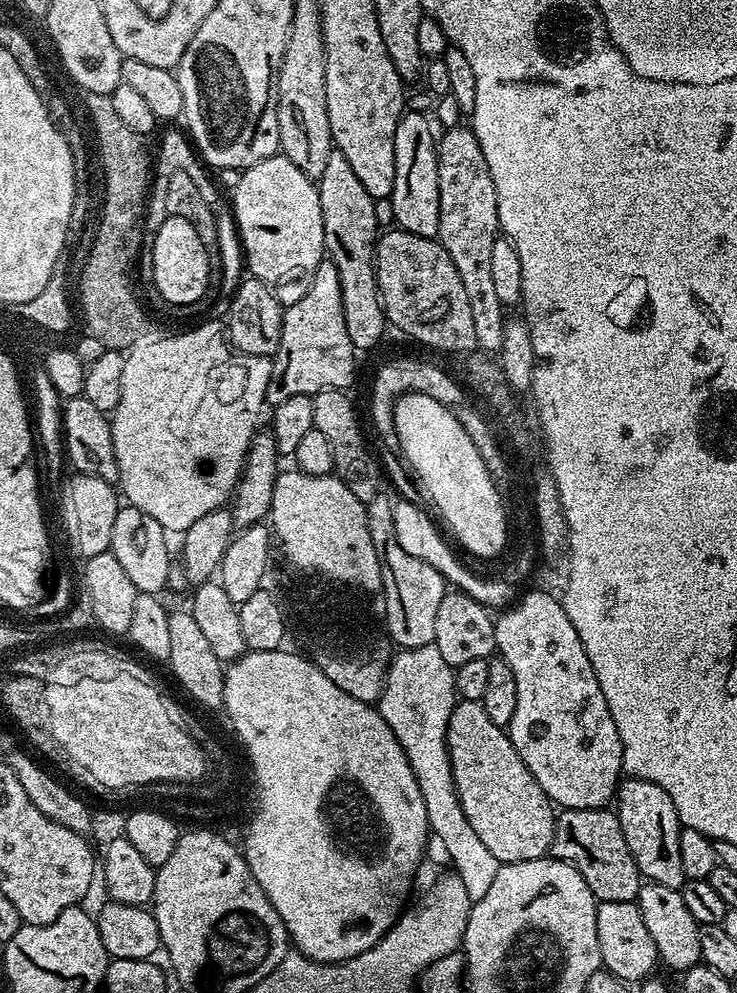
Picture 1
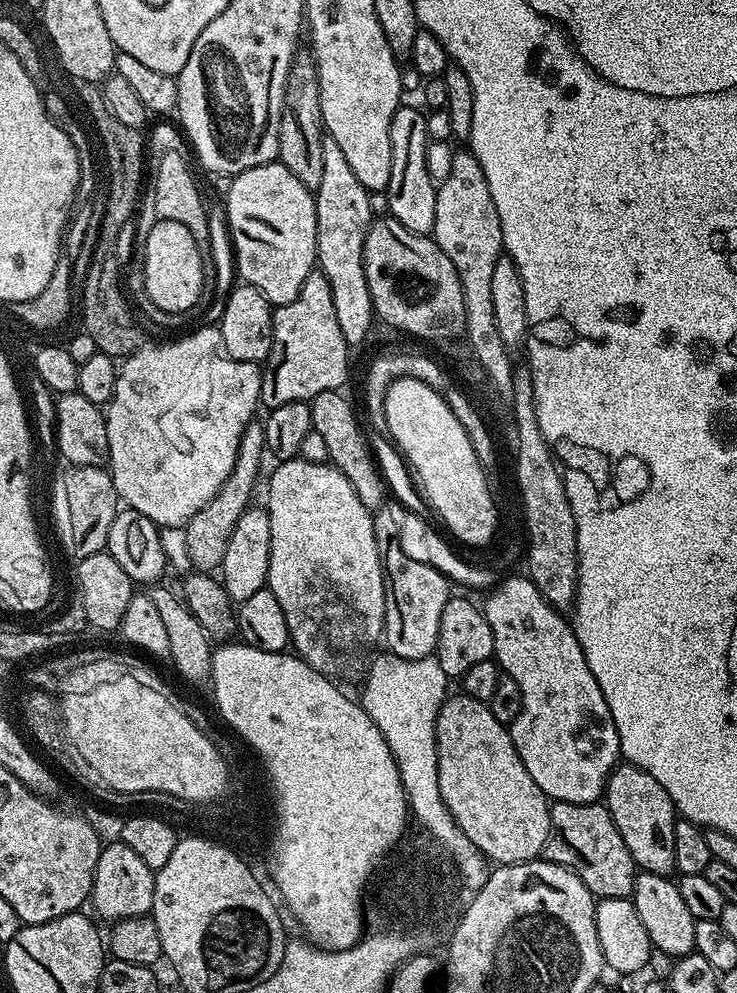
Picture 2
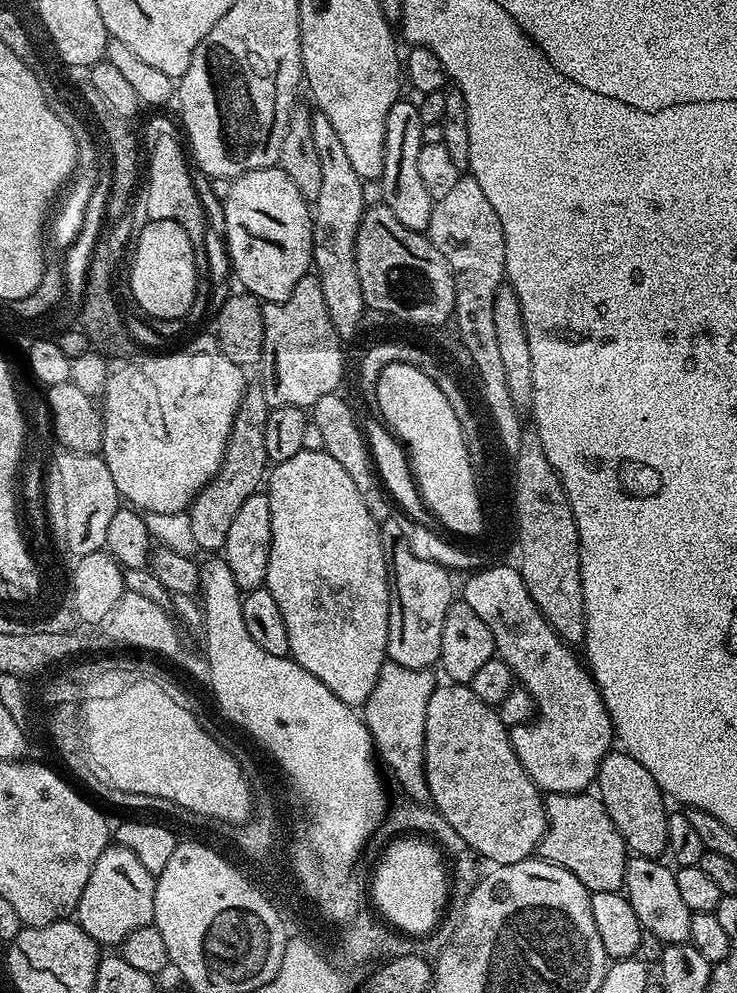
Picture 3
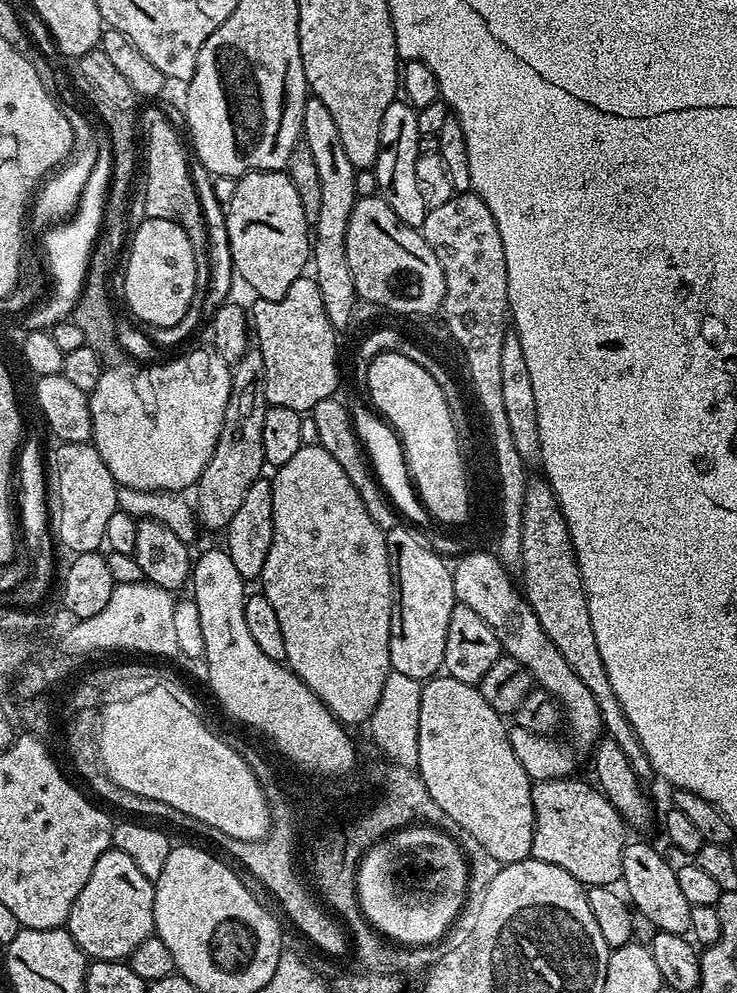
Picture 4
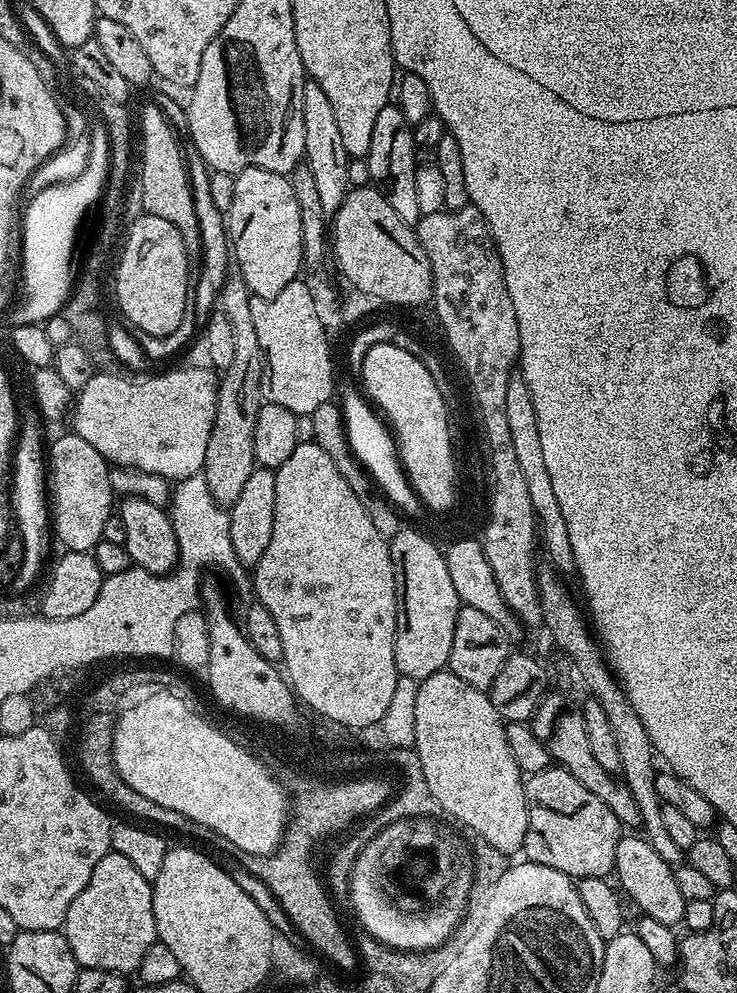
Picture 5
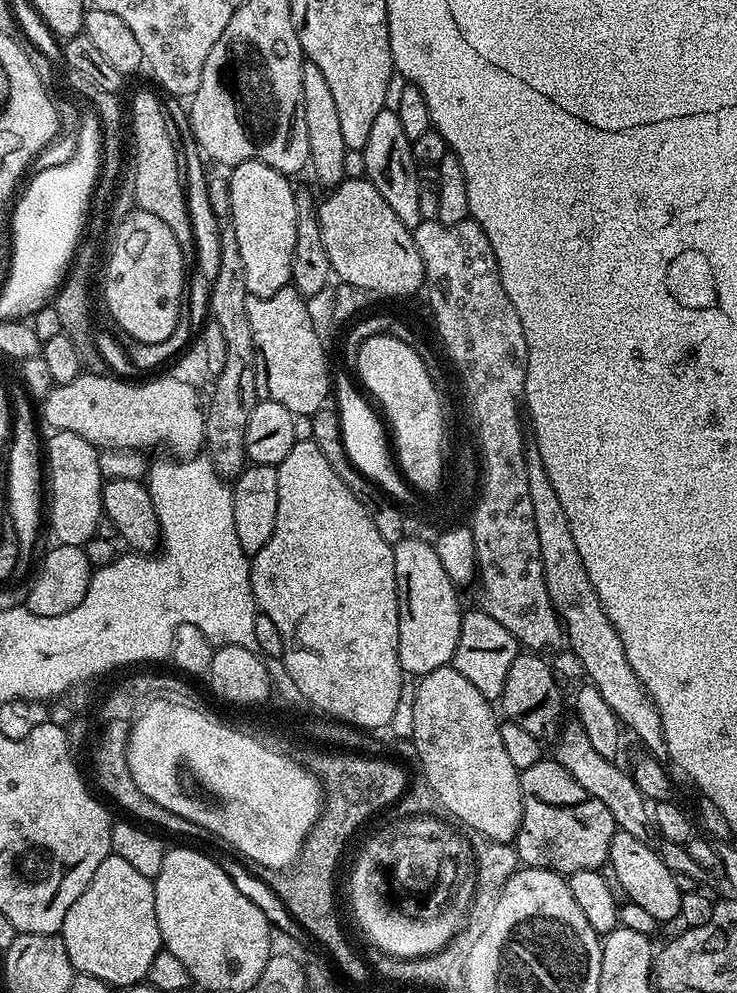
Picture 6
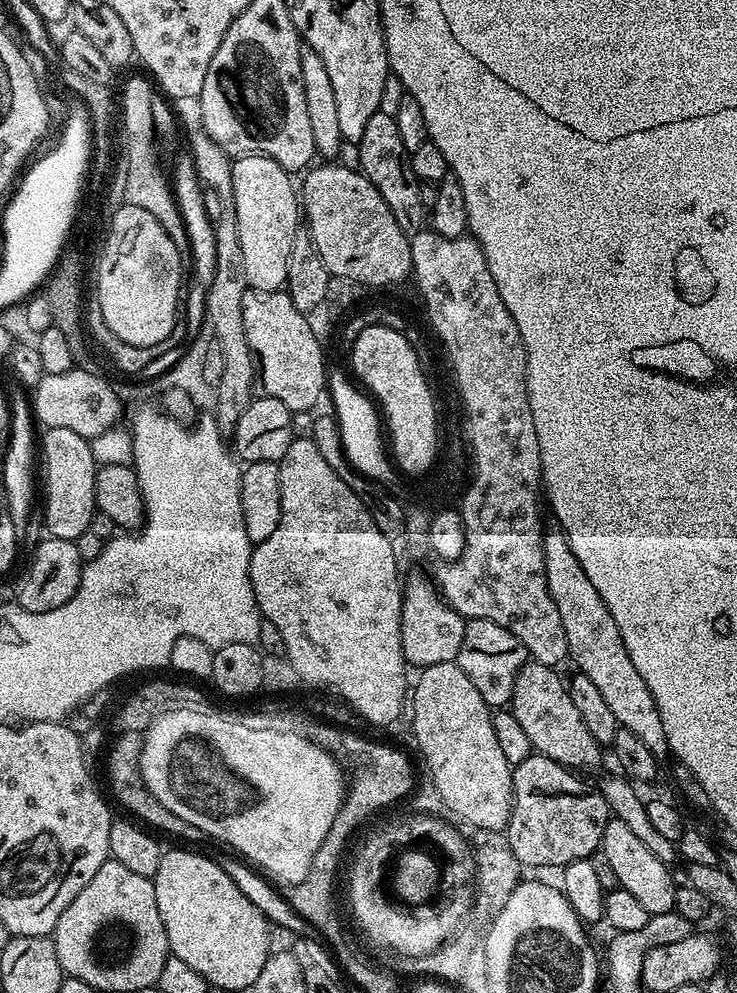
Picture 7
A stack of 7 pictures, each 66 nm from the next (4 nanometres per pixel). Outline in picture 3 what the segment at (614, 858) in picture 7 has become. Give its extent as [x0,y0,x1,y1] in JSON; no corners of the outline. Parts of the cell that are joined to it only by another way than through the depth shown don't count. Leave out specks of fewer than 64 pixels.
[624,855,693,945]

